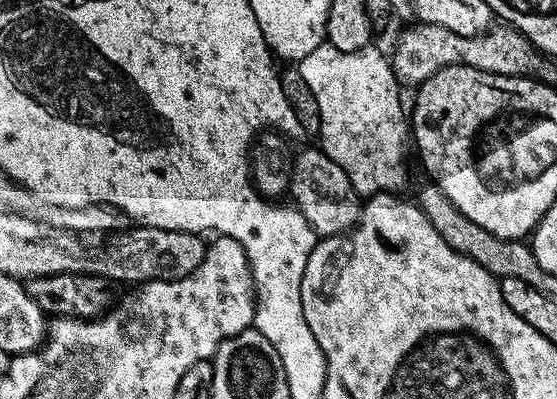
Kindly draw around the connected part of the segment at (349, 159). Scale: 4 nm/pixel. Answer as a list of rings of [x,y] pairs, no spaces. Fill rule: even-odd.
[[[325,42],[298,61],[298,67],[302,78],[306,78],[306,86],[310,86],[318,101],[319,147],[334,163],[342,166],[351,191],[361,192],[361,197],[367,198],[378,192],[395,193],[400,190],[404,184],[404,139],[409,139],[410,124],[406,119],[406,108],[400,105],[402,88],[392,72],[389,57],[385,53],[383,56],[376,46],[347,52]]]

